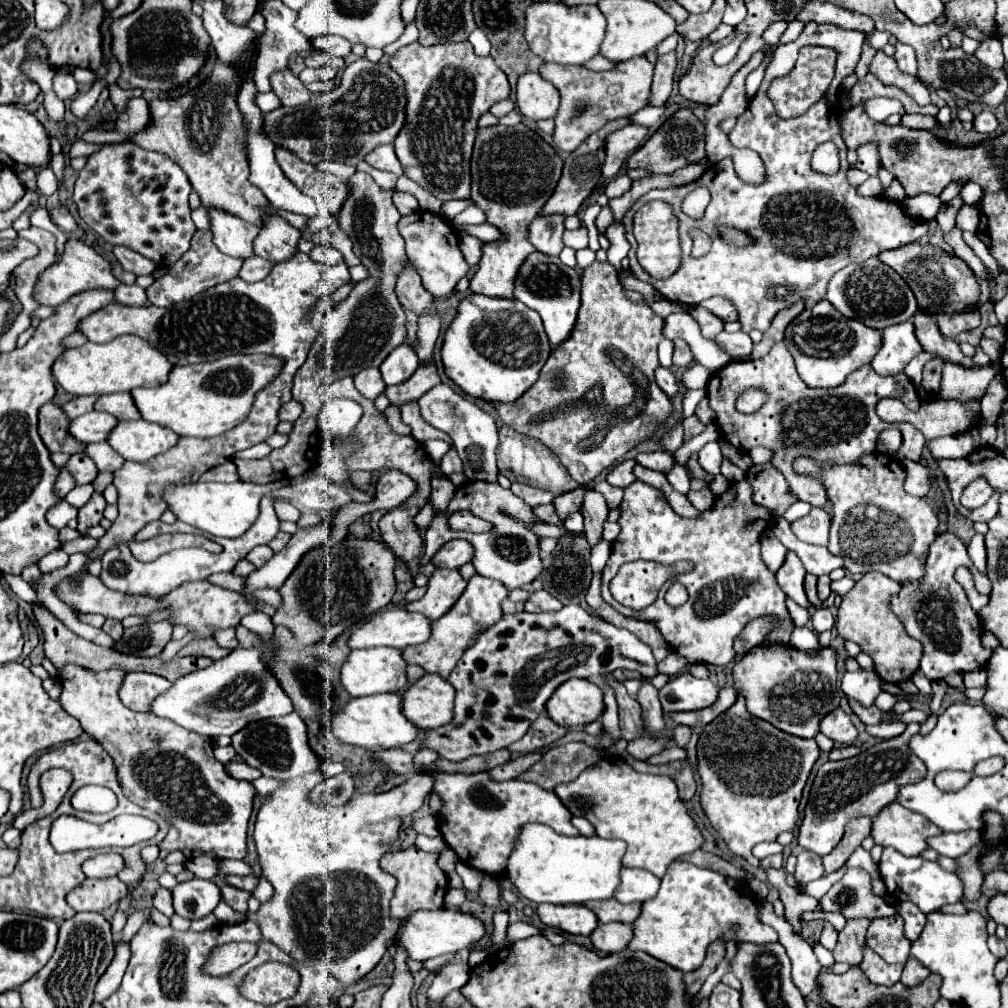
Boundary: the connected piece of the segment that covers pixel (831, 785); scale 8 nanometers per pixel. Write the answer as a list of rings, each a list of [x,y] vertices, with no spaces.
[[[908,723],[906,731],[894,739],[876,743],[856,757],[844,761],[826,761],[814,779],[810,801],[798,833],[798,845],[820,857],[828,855],[842,839],[844,827],[854,817],[874,817],[882,807],[896,799],[898,787],[918,783],[926,777],[926,765],[910,749],[908,739],[918,733],[920,723]]]

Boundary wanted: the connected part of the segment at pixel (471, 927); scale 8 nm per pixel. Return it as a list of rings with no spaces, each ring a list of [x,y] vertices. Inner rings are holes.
[[[438,909],[438,911],[418,911],[418,913],[412,913],[406,921],[402,921],[396,933],[396,943],[402,949],[406,949],[408,959],[424,963],[432,957],[456,953],[464,947],[470,947],[482,935],[484,935],[484,925],[474,915],[450,911],[450,909]]]

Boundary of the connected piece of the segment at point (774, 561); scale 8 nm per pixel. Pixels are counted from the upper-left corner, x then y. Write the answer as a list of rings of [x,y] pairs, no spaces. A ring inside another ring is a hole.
[[[766,533],[762,539],[762,561],[766,563],[766,567],[772,573],[776,573],[776,569],[784,563],[784,557],[786,557],[786,547],[772,533]]]

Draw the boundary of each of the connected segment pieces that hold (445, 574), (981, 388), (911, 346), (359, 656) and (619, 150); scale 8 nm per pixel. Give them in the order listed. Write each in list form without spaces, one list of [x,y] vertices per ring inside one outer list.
[[[436,569],[428,581],[426,595],[416,603],[408,603],[406,609],[422,613],[430,617],[430,621],[436,621],[450,611],[450,607],[462,595],[464,587],[466,581],[460,577],[456,569]]]
[[[944,363],[940,393],[946,399],[960,399],[960,401],[982,397],[994,377],[996,377],[996,369],[992,363],[980,369],[966,369],[964,365]]]
[[[906,321],[902,325],[892,325],[882,333],[882,347],[870,365],[880,375],[896,375],[902,373],[908,361],[920,351],[922,347],[914,335],[914,325],[912,321]]]
[[[390,647],[356,649],[356,651],[350,651],[344,665],[340,667],[340,681],[352,697],[364,697],[374,693],[396,693],[408,685],[406,663],[400,655],[400,649],[390,649]]]
[[[626,125],[624,129],[618,129],[616,133],[608,135],[606,139],[606,163],[602,167],[602,177],[612,179],[618,175],[620,167],[626,163],[626,159],[642,147],[642,143],[648,139],[648,129],[640,125]]]

